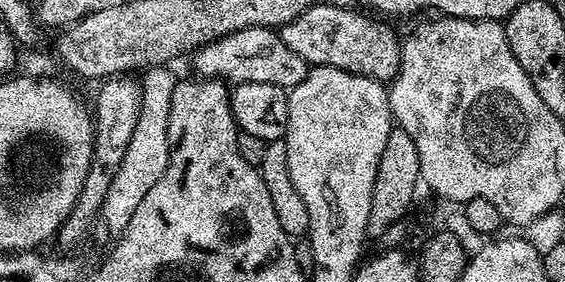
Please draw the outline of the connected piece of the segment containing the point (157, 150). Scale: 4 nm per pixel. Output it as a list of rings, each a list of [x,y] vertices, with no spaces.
[[[163,65],[150,66],[144,72],[146,75],[143,81],[141,80],[139,107],[142,113],[138,114],[135,120],[132,139],[123,152],[120,167],[110,182],[101,212],[101,220],[103,219],[114,233],[124,231],[140,201],[146,196],[148,189],[151,189],[151,186],[155,185],[162,176],[163,169],[169,163],[171,141],[167,139],[169,137],[168,115],[170,101],[173,99],[173,91],[177,84],[177,77],[174,77],[169,69]]]

